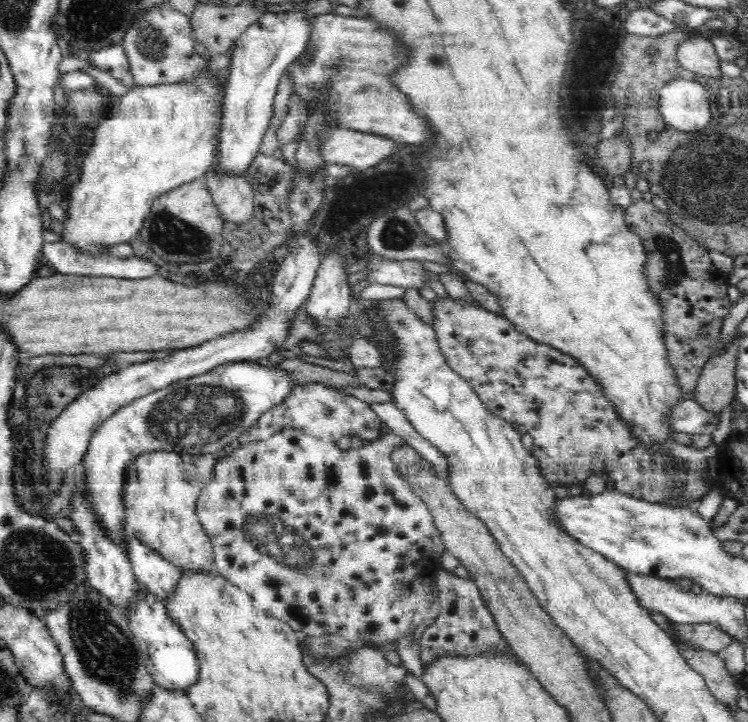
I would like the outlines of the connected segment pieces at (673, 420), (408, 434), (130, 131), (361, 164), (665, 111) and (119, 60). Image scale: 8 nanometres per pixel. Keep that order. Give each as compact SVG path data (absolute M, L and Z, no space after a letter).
M684 399L678 402L674 408L670 408L670 414L666 416L670 425L677 432L688 434L712 434L718 428L719 416L716 413L708 413L698 401Z
M380 402L370 404L374 412L380 419L388 432L401 436L406 444L409 444L422 457L433 464L434 472L438 477L447 479L446 455L438 452L438 449L427 442L417 432L414 426L409 423L404 411L392 402Z
M212 53L209 60L206 62L206 68L202 73L196 74L191 80L182 80L178 84L156 84L156 86L136 86L131 88L125 95L113 100L113 105L109 110L109 114L104 118L99 119L97 124L90 132L90 144L87 148L87 154L84 157L82 164L82 172L79 174L79 179L74 183L68 193L68 198L63 201L67 213L66 220L62 223L64 232L62 232L62 241L72 244L78 251L96 257L108 257L111 247L117 244L131 243L136 241L136 236L143 228L146 216L150 214L152 204L160 194L166 194L173 188L178 188L181 184L189 183L191 180L204 176L213 163L213 156L218 148L218 132L220 132L221 116L223 115L223 98L225 96L225 86L228 84L229 64L231 61L230 53Z
M330 127L328 138L321 144L321 157L327 164L354 166L366 170L376 166L398 150L391 137L364 133L347 128Z
M674 79L658 91L659 111L668 125L694 132L709 125L709 98L702 85L687 79Z
M121 43L90 51L87 58L94 67L110 72L114 78L125 85L134 86L135 82L130 72L130 65Z

